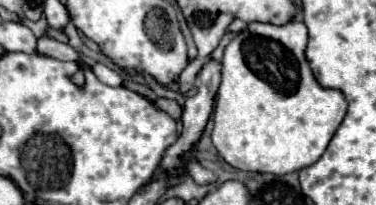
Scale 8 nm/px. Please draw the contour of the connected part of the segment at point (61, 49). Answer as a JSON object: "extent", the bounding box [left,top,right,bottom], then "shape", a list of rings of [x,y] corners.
{"extent":[37,37,81,63],"shape":[[[41,37],[41,39],[37,41],[37,51],[39,51],[41,55],[55,57],[55,59],[61,59],[61,61],[75,61],[75,63],[81,61],[81,55],[79,55],[73,47],[69,47],[67,43],[49,39],[49,37]]]}

